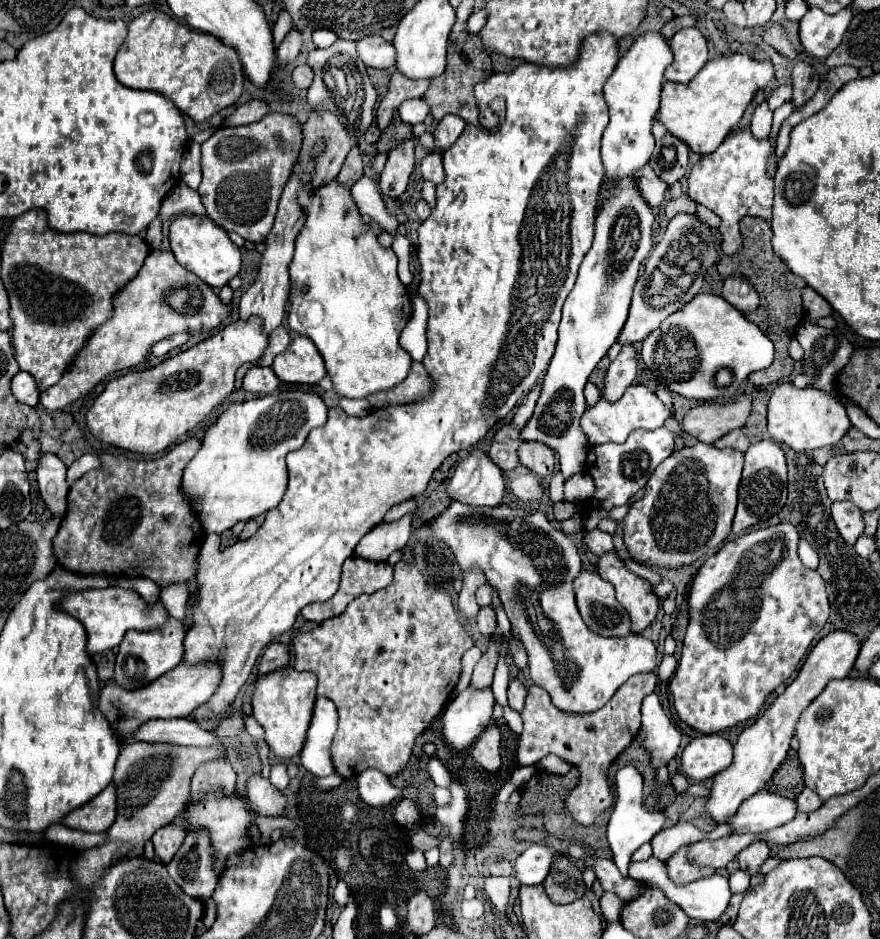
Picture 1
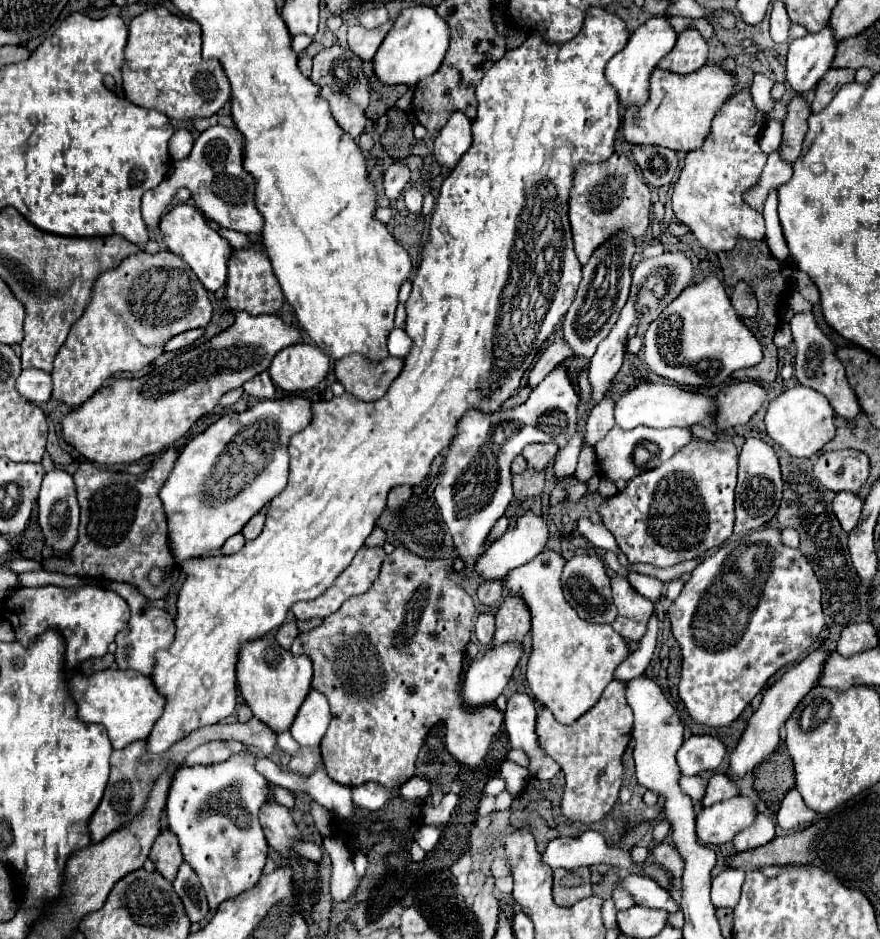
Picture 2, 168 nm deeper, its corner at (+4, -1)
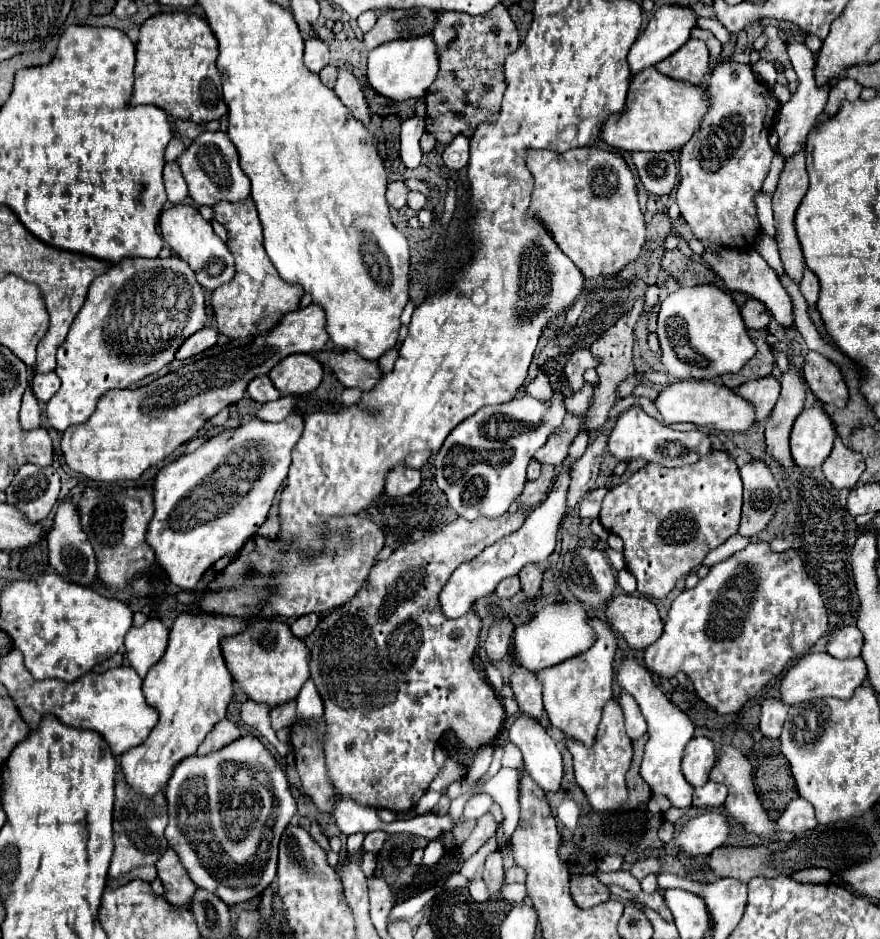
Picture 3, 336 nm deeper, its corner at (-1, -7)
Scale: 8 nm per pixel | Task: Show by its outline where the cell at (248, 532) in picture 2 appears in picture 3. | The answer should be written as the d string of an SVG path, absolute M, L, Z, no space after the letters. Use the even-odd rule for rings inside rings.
M268 516L266 524L262 524L262 528L258 528L258 532L254 536L262 536L262 538L274 538L278 534L278 516Z

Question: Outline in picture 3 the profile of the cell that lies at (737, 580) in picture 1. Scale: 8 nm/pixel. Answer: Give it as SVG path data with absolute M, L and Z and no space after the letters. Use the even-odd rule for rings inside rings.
M750 542L744 550L736 552L734 556L730 556L728 560L712 566L708 570L708 576L702 578L692 590L684 590L670 606L668 610L668 620L664 624L664 634L644 650L644 660L646 660L646 666L648 670L656 672L659 677L666 677L668 679L674 677L676 672L684 672L692 684L694 684L694 690L696 694L700 696L700 700L704 700L716 714L720 716L726 716L726 714L736 714L742 710L742 706L750 700L752 694L758 694L774 676L778 676L786 666L788 662L796 660L796 658L802 658L804 654L810 652L810 648L826 634L826 626L828 626L828 616L826 616L826 608L824 608L824 602L822 602L822 596L820 596L820 590L818 586L812 582L812 578L808 576L806 568L804 568L804 562L800 560L800 556L794 552L794 550L786 550L786 552L774 552L768 542Z

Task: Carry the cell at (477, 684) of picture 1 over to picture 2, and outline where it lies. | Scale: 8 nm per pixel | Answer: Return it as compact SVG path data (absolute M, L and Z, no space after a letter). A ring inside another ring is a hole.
M507 596L497 610L497 632L493 644L501 642L523 642L531 630L531 612L521 596Z

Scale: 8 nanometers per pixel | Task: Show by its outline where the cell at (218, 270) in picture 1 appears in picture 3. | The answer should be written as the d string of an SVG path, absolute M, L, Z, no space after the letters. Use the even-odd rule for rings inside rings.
M176 204L170 210L164 210L160 216L160 232L164 242L184 260L190 264L190 268L196 272L196 280L202 288L214 292L216 288L228 284L234 278L236 266L234 266L234 256L226 248L226 244L216 236L212 230L210 222L206 222L198 208L186 206L186 204Z

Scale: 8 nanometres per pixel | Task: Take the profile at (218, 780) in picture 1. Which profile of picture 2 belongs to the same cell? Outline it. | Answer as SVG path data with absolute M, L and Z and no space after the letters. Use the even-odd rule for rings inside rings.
M215 740L215 742L207 742L207 744L201 744L197 746L193 752L189 752L185 764L189 766L199 766L199 764L213 764L213 762L221 762L225 758L231 756L231 750L227 746L227 742L221 742L221 740Z

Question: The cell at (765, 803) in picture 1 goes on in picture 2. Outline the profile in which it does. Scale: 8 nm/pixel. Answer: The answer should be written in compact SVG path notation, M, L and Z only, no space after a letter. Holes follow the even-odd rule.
M737 796L703 808L697 814L697 838L705 846L731 842L737 832L753 824L755 804L747 796Z

